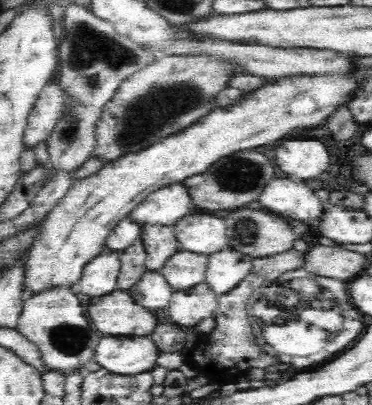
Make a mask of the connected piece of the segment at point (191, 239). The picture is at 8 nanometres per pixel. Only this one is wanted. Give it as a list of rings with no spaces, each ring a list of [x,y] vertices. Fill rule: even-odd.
[[[193,214],[182,217],[173,228],[182,251],[209,257],[229,247],[223,218]]]

